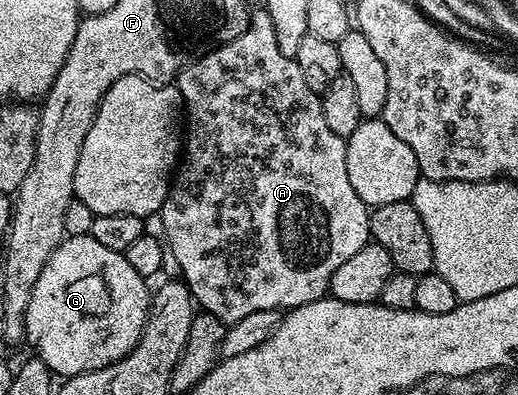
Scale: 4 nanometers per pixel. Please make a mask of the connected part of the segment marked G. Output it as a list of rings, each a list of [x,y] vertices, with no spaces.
[[[66,236],[62,243],[58,245],[56,251],[52,254],[52,258],[48,258],[48,262],[44,266],[44,270],[40,270],[40,278],[36,278],[36,286],[32,290],[32,298],[28,302],[28,310],[26,311],[26,335],[25,339],[30,340],[30,344],[35,348],[37,359],[45,360],[50,367],[51,373],[58,378],[69,378],[76,374],[84,374],[91,368],[103,368],[112,362],[120,362],[120,358],[124,358],[136,346],[136,342],[140,338],[140,334],[146,325],[146,319],[150,313],[150,298],[152,288],[147,277],[136,274],[136,270],[132,270],[132,266],[127,262],[125,255],[116,250],[108,250],[108,246],[100,246],[100,242],[96,242],[96,238],[88,236]]]

